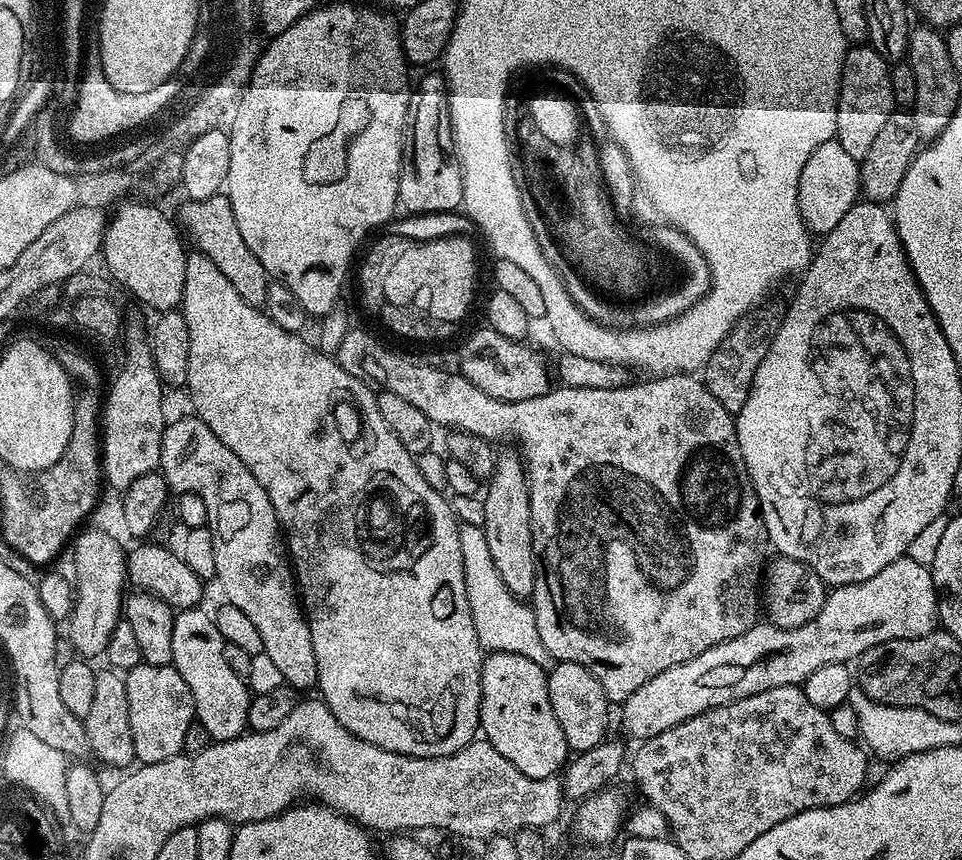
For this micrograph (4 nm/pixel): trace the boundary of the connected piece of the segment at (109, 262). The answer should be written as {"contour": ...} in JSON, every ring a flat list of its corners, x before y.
{"contour":[[140,200,122,205,113,216,111,213,104,230,102,260,104,256,109,274,156,314,179,309,184,298,186,244,179,235,173,217,171,220,162,209]]}

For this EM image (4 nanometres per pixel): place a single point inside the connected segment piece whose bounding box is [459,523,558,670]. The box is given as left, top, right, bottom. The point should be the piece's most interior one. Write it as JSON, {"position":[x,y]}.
{"position":[503,623]}

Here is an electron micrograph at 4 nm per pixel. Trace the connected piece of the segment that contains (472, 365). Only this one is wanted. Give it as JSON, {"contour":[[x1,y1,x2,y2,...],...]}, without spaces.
{"contour":[[481,326,464,345,459,345,461,368,459,373,470,381,478,390,493,396,495,400,525,400,526,398,538,398,550,391,550,368,544,365,544,360,532,348,527,348,527,343,519,340,511,340,502,334,498,334,493,328]]}

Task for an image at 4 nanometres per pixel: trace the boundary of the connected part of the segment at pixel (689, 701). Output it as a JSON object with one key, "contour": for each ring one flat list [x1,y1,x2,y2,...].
{"contour":[[907,554,899,556,897,560,890,562,890,566,878,570,874,578,866,578,866,582,833,587,825,595,822,610,802,626,779,628,767,622,758,622,753,628,746,630,746,634,738,634,738,638,730,638,718,646,710,646,702,654,678,666,670,666,670,670,654,674,654,678,650,678,646,686,638,686,638,690,634,690,630,698,622,701,624,713,620,716,620,724,624,727,623,735,633,736,636,742,649,740,711,708,754,694,762,694,762,690,787,684,803,685,804,680,810,678,814,670,829,666,831,663,847,665,850,660,859,661,863,652,888,640,909,640,929,636,937,624,936,587,931,567,914,562]]}

